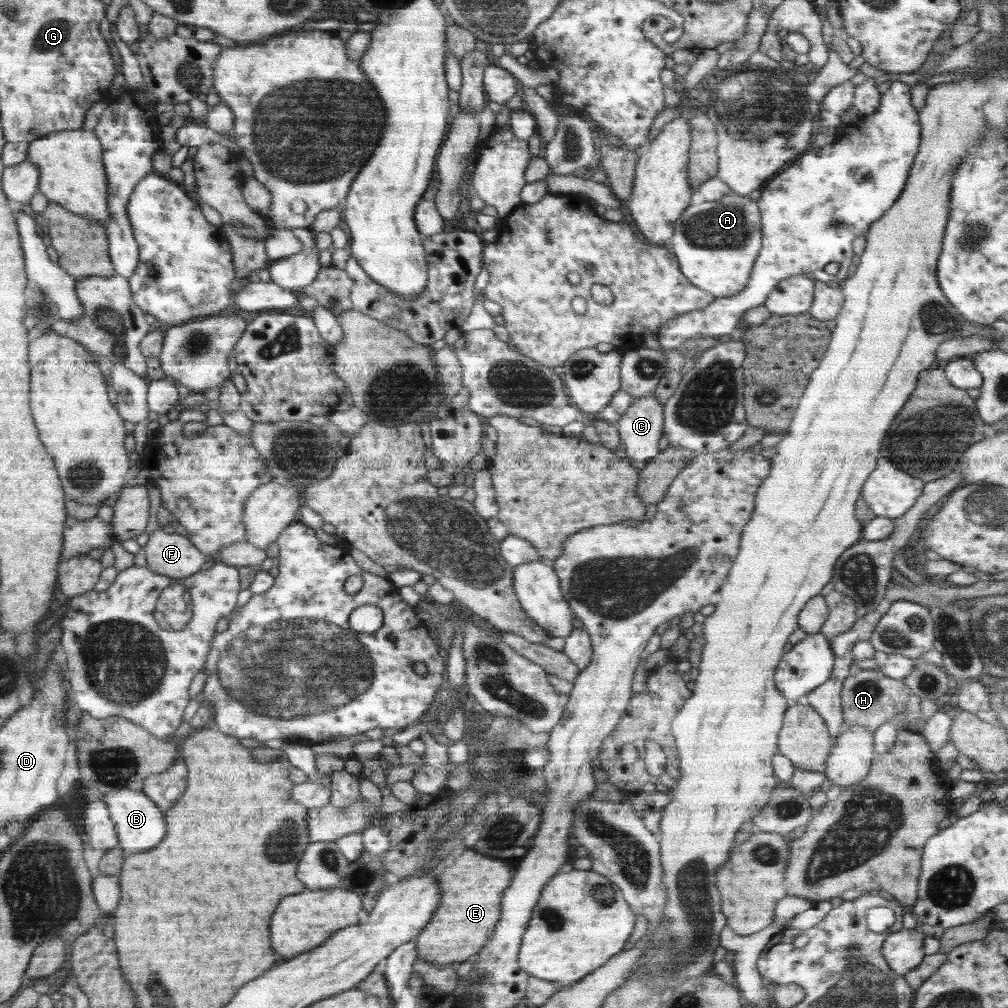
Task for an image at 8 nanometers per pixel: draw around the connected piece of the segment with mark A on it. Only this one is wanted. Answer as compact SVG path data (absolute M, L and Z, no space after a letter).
M731 192L720 200L690 205L690 210L678 218L678 234L673 234L668 247L676 255L683 274L692 284L715 297L733 297L744 290L761 249L760 219L757 202Z

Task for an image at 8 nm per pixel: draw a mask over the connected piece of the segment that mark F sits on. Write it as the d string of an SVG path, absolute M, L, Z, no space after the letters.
M162 528L149 534L142 552L150 570L177 580L201 573L212 559L211 554L203 553L190 542L186 532L170 534L170 530Z

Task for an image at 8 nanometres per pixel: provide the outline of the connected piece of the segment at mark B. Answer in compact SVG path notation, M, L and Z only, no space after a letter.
M114 788L110 794L104 794L101 802L106 803L110 819L116 825L116 833L119 838L119 847L128 854L132 852L146 852L160 844L160 840L166 836L166 822L157 803L152 802L148 795L142 791L129 788Z

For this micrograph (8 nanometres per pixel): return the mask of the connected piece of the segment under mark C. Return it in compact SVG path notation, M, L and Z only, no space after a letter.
M653 394L634 399L616 425L626 446L623 456L640 473L661 452L658 440L664 433L664 405Z

